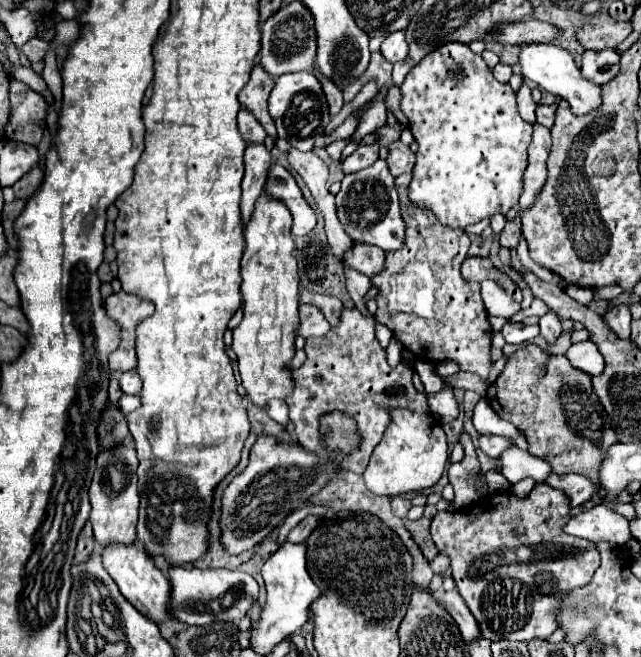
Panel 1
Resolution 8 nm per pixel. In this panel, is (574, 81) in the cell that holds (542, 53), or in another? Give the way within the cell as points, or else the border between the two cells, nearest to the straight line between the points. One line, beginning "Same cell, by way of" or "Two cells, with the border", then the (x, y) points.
Same cell, by way of (556, 69)

